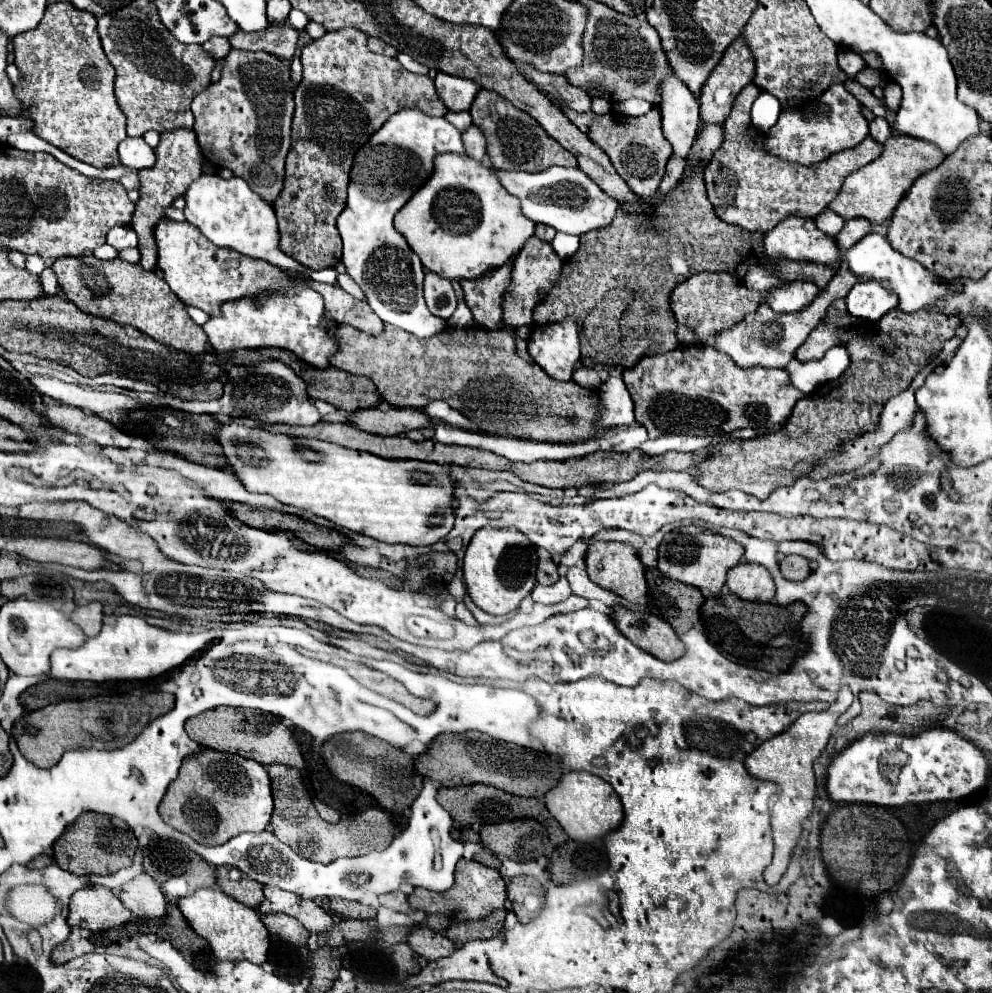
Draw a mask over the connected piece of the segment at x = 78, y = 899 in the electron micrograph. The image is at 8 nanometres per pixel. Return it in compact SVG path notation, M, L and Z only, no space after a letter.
M86 886L70 898L68 924L86 928L90 932L108 930L130 922L132 912L120 902L112 890L104 886Z

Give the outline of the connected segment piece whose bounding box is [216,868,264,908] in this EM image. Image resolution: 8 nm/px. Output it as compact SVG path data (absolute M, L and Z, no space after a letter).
M218 868L216 878L218 878L218 886L222 888L224 894L242 902L248 908L258 908L260 902L264 900L262 886L258 882L250 880L248 876L242 876L238 882L232 882L228 876L228 868Z

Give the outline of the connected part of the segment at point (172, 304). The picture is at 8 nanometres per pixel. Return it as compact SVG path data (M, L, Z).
M62 256L56 258L50 268L58 276L58 284L66 298L82 312L124 326L134 326L136 330L152 336L156 342L188 354L208 352L208 336L198 324L194 324L178 296L164 280L160 280L154 272L144 270L140 264L122 262L120 258L98 260L96 256Z

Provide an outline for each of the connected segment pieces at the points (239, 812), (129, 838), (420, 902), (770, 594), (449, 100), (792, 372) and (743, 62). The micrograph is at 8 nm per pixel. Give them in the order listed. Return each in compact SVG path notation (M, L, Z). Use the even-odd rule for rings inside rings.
M202 750L182 760L180 774L168 786L158 812L166 824L188 834L198 844L218 846L242 832L266 830L272 808L270 778L262 764L238 754Z
M84 812L54 844L54 860L62 870L68 870L76 876L84 874L100 874L106 876L110 872L118 872L132 864L134 852L138 848L138 840L128 828L128 824L120 818Z
M458 860L456 864L456 880L454 886L446 892L430 892L426 888L416 888L410 894L410 906L416 910L424 910L426 914L446 914L452 916L456 922L464 920L480 920L492 914L506 904L506 884L498 870L488 868L474 860Z
M738 564L728 572L726 586L732 594L748 602L770 602L774 598L774 580L770 572L758 564Z
M438 72L434 82L436 82L436 90L438 90L440 100L452 112L468 110L476 92L478 92L478 86L472 80L450 76L450 74L444 74L444 72Z
M840 346L840 348L830 348L830 352L826 352L826 356L818 362L790 360L786 372L794 388L798 388L804 394L812 394L824 382L836 380L848 364L850 364L848 352L844 346Z
M736 38L724 52L720 64L714 68L714 72L710 74L710 78L706 80L704 88L702 88L702 94L700 94L700 118L702 122L716 122L720 124L722 120L728 118L730 114L730 108L738 96L738 92L750 84L754 80L754 74L756 74L756 62L754 62L754 56L746 44L744 38Z

